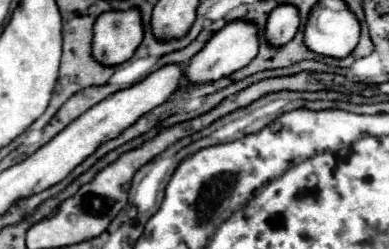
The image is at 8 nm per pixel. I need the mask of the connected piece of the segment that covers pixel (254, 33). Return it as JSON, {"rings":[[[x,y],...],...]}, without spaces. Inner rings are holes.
{"rings":[[[236,19],[226,23],[220,31],[212,35],[212,39],[204,45],[200,53],[196,53],[188,63],[186,63],[186,79],[192,83],[208,83],[222,79],[242,67],[246,67],[256,55],[258,55],[260,39],[258,39],[258,25],[246,19]]]}

